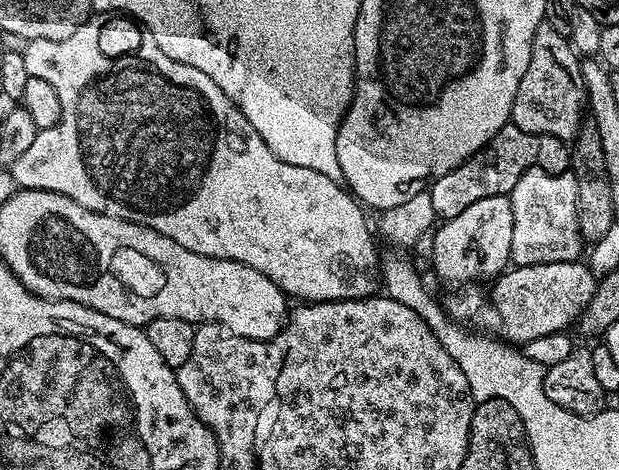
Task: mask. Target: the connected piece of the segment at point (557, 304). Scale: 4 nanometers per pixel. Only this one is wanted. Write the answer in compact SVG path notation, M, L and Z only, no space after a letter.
M583 260L512 265L494 279L493 285L490 333L508 344L526 344L566 331L566 326L570 322L572 325L581 316L589 300L593 300L597 274Z

